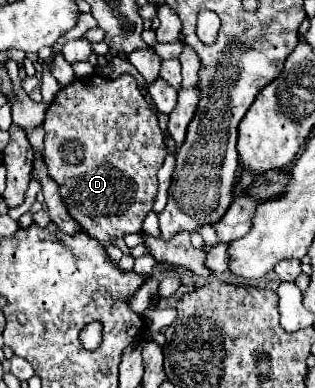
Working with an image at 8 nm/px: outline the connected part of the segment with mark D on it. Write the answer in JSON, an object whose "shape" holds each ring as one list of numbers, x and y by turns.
{"shape":[[122,73,116,79,88,75,72,81,58,91,46,109,42,127,46,131,44,163,48,167,48,175,58,183,60,197,70,217,82,225,86,235,106,247,112,239,122,239,128,233,140,233,142,221,152,211,158,193,156,171,164,163,166,147,158,127,158,117,148,109,148,103,138,91,136,79,130,73]]}

